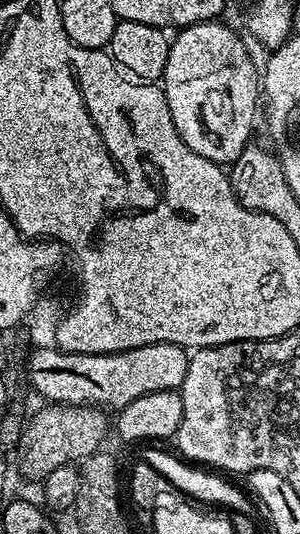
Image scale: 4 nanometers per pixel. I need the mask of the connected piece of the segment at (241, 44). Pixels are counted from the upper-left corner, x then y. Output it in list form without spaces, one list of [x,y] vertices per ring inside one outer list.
[[[222,21],[194,23],[191,27],[181,28],[171,38],[168,65],[164,65],[160,80],[176,133],[180,133],[184,145],[188,145],[192,153],[216,165],[232,165],[236,162],[251,142],[254,118],[260,115],[260,71],[254,68],[254,59],[246,48],[247,40],[243,39],[232,28],[225,27]]]

